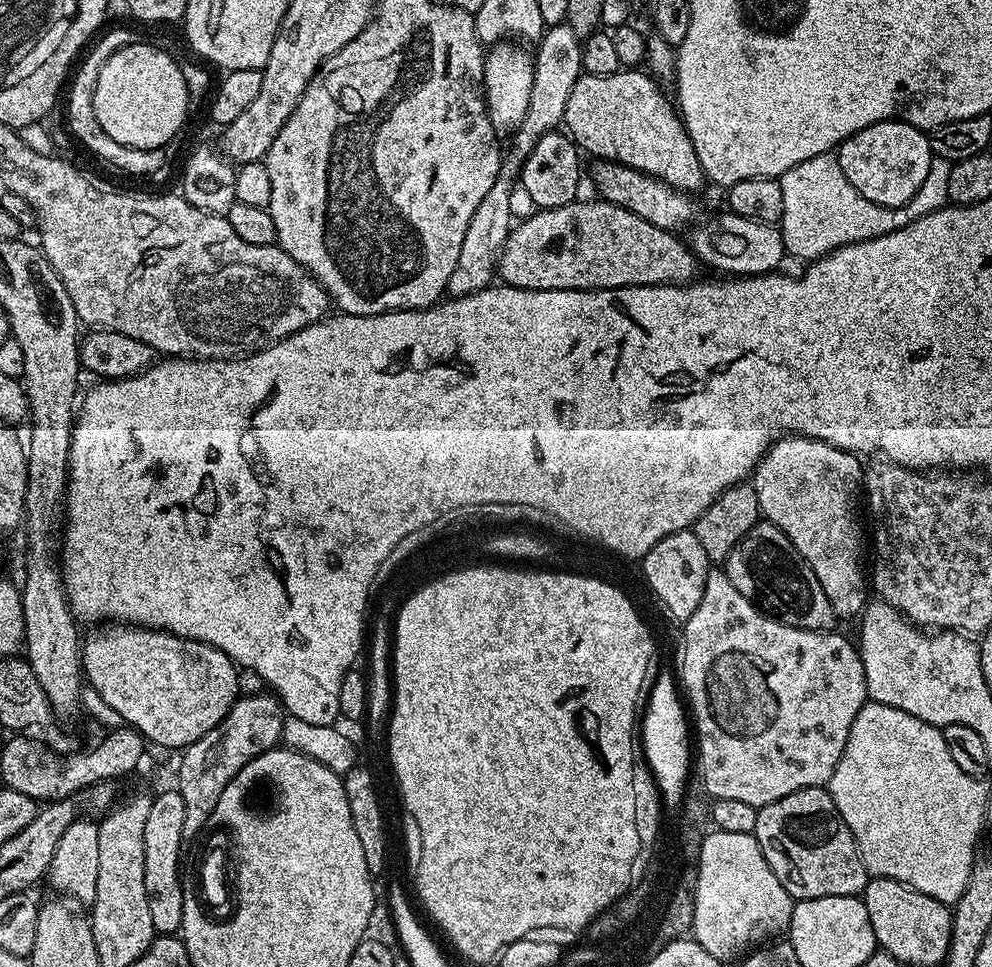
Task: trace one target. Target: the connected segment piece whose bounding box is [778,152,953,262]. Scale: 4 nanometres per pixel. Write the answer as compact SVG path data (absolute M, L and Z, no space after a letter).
M823 152L814 158L806 158L806 162L798 162L798 166L790 166L790 170L778 178L782 186L782 218L778 227L784 239L785 253L789 257L797 256L803 262L811 262L844 244L866 242L882 234L902 230L902 226L949 203L952 165L953 161L933 156L926 182L922 182L910 202L897 208L875 204L866 198L866 194L858 194L842 174L842 166L835 155Z

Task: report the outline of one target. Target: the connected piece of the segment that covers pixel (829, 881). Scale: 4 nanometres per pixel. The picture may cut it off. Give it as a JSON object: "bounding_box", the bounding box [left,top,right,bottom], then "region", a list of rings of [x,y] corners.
{"bounding_box":[754,787,870,901],"region":[[[827,787],[794,790],[794,794],[786,794],[786,798],[778,798],[778,802],[762,806],[756,814],[754,835],[770,870],[774,870],[778,882],[782,882],[793,901],[827,896],[860,896],[868,885],[870,877],[860,857],[854,834],[850,834],[850,826],[846,826],[838,814]]]}

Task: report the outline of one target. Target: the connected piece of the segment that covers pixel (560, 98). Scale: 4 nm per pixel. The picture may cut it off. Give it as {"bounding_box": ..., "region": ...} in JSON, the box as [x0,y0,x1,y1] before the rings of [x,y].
{"bounding_box":[446,22,582,297],"region":[[[567,22],[551,25],[535,45],[536,52],[534,51],[532,61],[534,82],[530,86],[530,106],[526,106],[522,126],[511,133],[512,145],[509,148],[507,145],[503,153],[500,173],[494,186],[490,186],[486,198],[478,202],[478,210],[474,210],[474,218],[470,218],[470,226],[466,226],[466,238],[462,238],[462,251],[458,253],[458,266],[454,266],[454,274],[450,274],[450,282],[446,289],[449,297],[474,294],[493,283],[504,242],[514,227],[512,187],[517,187],[520,170],[526,158],[530,158],[530,150],[534,148],[538,138],[547,132],[557,131],[563,125],[566,102],[570,102],[570,90],[574,90],[574,82],[578,82],[582,74],[581,47],[581,37],[576,36],[574,30],[570,30]]]}

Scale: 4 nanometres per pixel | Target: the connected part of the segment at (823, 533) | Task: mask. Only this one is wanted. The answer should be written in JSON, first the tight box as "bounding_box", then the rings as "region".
{"bounding_box":[754,434,870,618],"region":[[[785,434],[768,447],[754,473],[763,519],[778,526],[814,570],[836,618],[859,617],[870,600],[866,560],[864,564],[866,532],[856,521],[856,503],[862,500],[865,473],[860,460],[857,453],[844,452],[821,440]]]}

